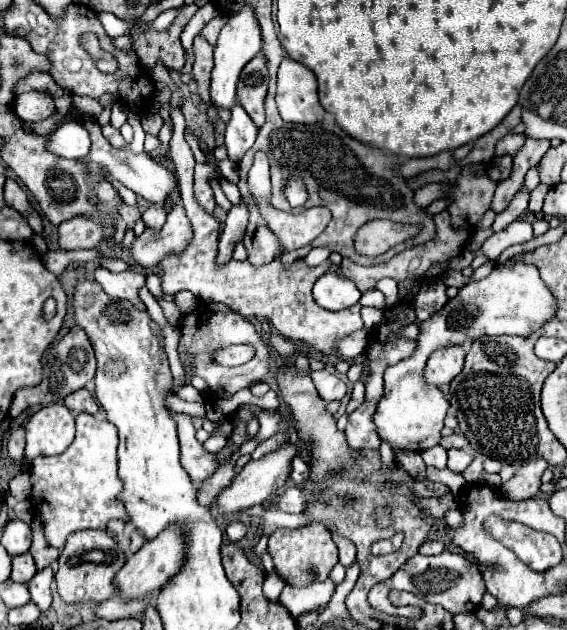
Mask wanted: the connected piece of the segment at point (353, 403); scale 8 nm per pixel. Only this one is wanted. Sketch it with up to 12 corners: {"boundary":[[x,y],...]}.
{"boundary":[[355,383],[351,401],[347,405],[345,413],[361,405],[365,399],[365,387],[363,383]]}

